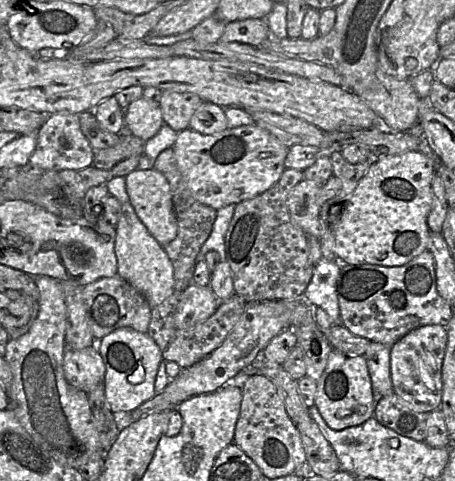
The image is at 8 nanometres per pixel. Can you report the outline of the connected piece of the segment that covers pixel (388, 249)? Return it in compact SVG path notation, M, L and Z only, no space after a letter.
M409 151L373 162L350 195L343 217L335 232L334 251L343 264L403 266L428 249L430 230L427 225L432 206L434 163L423 153Z

